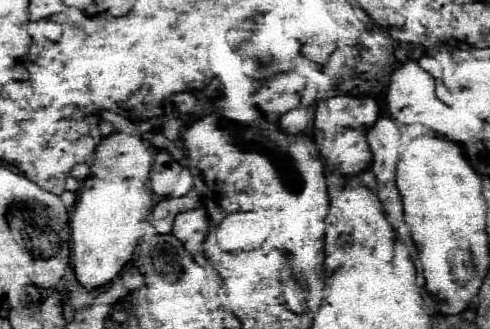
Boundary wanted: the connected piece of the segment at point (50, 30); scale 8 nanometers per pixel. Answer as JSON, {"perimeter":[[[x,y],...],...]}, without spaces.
{"perimeter":[[[46,21],[46,27],[44,27],[44,37],[52,43],[56,43],[60,37],[62,37],[62,25],[56,23],[56,21]]]}

